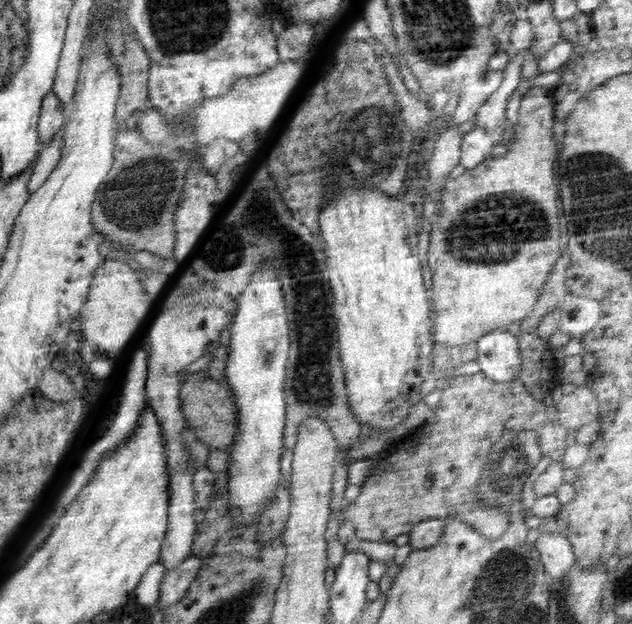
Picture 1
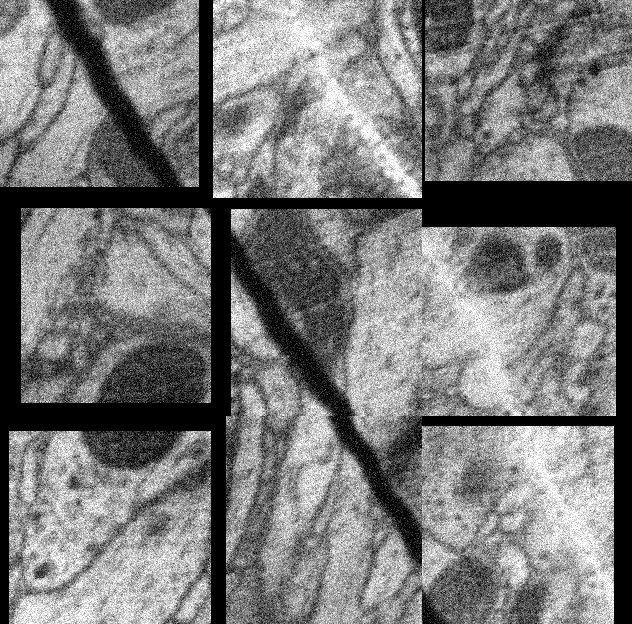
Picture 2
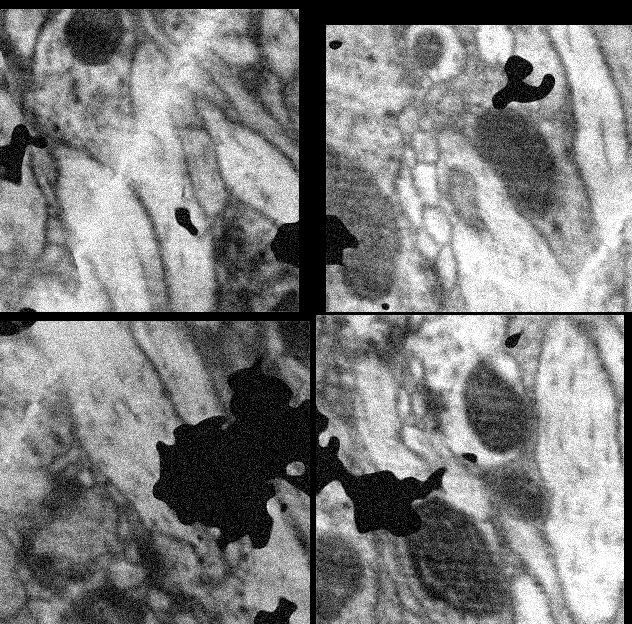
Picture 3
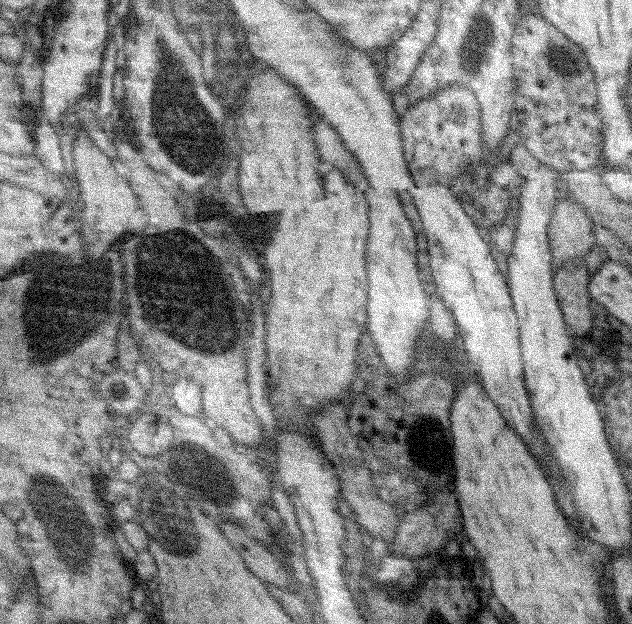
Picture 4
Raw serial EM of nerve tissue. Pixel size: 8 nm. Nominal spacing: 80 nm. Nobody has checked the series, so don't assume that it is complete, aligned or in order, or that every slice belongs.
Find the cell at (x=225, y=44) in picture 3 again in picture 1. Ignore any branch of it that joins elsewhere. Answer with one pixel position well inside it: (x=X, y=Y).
(x=50, y=120)

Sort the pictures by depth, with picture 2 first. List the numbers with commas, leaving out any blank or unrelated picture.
2, 1, 4, 3

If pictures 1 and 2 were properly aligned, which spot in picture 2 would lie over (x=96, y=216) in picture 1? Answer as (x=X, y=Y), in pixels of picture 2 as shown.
(x=93, y=158)

